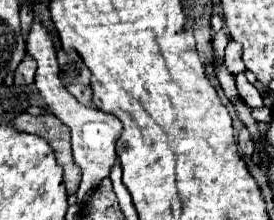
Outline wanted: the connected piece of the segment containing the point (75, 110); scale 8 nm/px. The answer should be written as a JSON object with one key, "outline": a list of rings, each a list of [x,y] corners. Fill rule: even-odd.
{"outline":[[[35,16],[27,34],[27,54],[35,58],[37,62],[37,74],[35,74],[35,86],[39,88],[43,100],[47,102],[49,112],[53,112],[63,124],[69,126],[71,130],[71,144],[73,144],[73,158],[77,162],[77,166],[83,170],[83,180],[81,186],[77,190],[77,202],[83,204],[89,200],[89,194],[93,194],[93,190],[99,186],[99,182],[109,176],[111,166],[117,160],[117,138],[123,130],[121,122],[111,118],[111,114],[105,114],[97,108],[89,108],[89,106],[81,106],[81,102],[77,102],[67,90],[65,86],[61,86],[61,80],[57,76],[57,58],[55,58],[55,44],[53,44],[53,36],[49,34],[49,30],[43,26],[43,22]]]}

